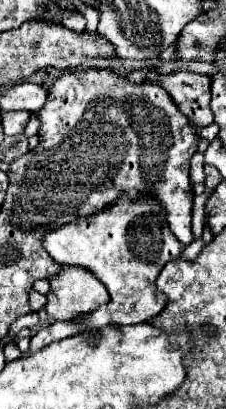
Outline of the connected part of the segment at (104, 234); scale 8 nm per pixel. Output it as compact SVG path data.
M116 202L116 206L110 206L102 214L78 218L54 232L48 232L44 236L44 248L48 248L48 254L56 262L80 266L92 272L108 288L110 302L88 314L84 320L56 322L38 330L30 338L30 348L24 356L32 356L56 340L86 332L90 328L102 328L106 324L142 324L158 316L160 310L166 308L168 298L156 288L156 276L164 264L176 260L184 250L184 246L180 246L176 236L168 230L164 214L160 214L152 202Z

